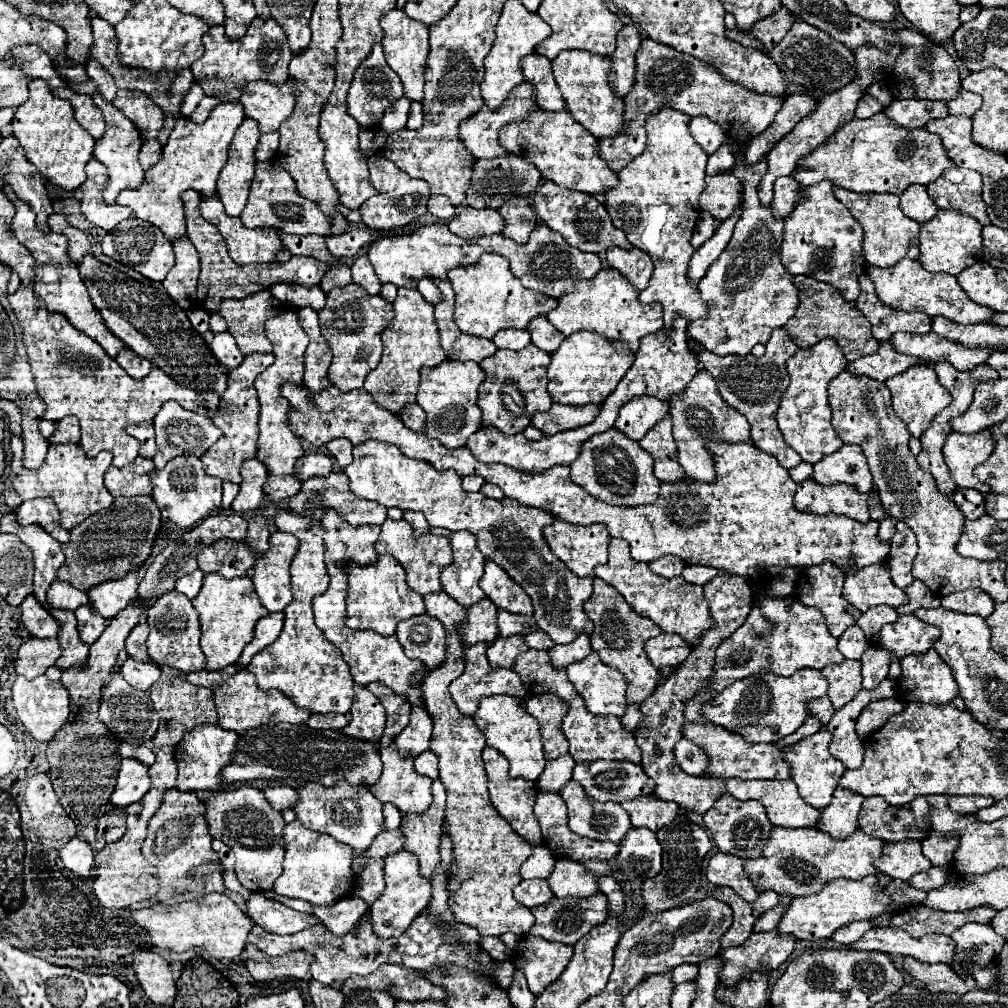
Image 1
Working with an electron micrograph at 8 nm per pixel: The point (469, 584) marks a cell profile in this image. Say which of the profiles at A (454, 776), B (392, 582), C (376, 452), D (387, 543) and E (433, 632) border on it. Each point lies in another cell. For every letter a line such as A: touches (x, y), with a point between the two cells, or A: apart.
A: touches (454, 599)
B: apart
C: touches (474, 538)
D: touches (446, 565)
E: apart

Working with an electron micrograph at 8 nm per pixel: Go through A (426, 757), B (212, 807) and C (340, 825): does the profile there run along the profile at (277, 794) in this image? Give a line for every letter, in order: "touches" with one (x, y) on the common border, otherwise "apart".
A: apart
B: touches (269, 802)
C: touches (297, 797)

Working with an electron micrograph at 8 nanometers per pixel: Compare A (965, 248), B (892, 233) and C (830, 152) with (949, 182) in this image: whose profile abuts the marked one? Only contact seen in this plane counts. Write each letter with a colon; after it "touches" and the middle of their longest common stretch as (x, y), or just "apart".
A: touches (963, 213)
B: apart
C: touches (939, 175)

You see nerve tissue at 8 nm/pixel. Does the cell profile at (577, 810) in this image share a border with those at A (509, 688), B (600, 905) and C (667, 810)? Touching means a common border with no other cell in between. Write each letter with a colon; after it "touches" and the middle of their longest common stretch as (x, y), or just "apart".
A: apart
B: apart
C: touches (627, 814)

